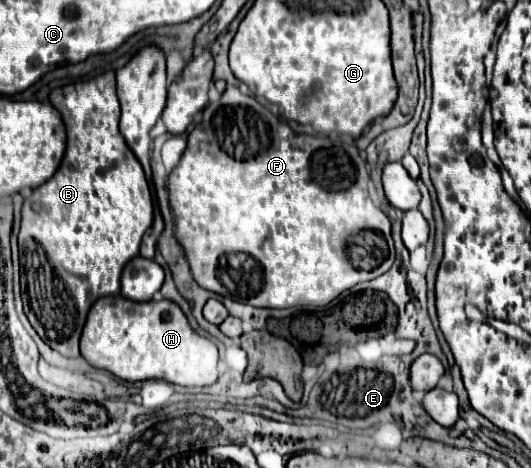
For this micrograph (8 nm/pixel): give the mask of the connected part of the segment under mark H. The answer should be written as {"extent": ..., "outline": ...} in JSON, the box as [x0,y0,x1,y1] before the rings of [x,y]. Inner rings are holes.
{"extent":[81,296,217,386],"outline":[[[123,296],[97,298],[81,334],[81,354],[91,366],[109,370],[127,382],[159,378],[179,386],[209,386],[217,380],[217,346],[209,338],[199,336],[171,300],[131,302]]]}

